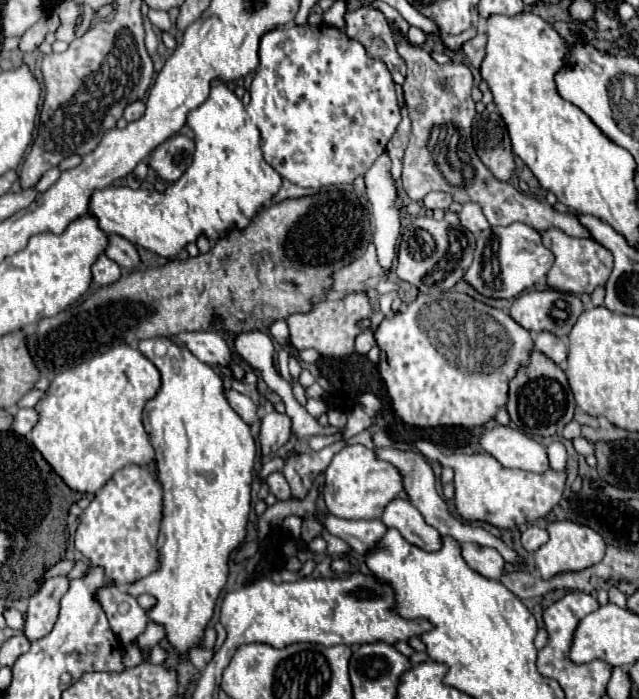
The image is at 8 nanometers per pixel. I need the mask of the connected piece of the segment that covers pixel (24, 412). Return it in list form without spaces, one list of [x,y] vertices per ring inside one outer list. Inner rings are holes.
[[[20,408],[14,414],[14,432],[18,432],[20,436],[26,436],[26,434],[30,434],[30,430],[34,428],[36,422],[38,422],[36,408]]]

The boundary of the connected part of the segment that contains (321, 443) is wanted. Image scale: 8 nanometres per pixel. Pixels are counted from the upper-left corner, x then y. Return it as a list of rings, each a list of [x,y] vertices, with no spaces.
[[[338,432],[338,434],[332,434],[332,436],[312,436],[310,438],[310,448],[312,450],[322,450],[322,448],[326,448],[328,444],[334,444],[334,442],[338,442],[342,438],[342,434]]]

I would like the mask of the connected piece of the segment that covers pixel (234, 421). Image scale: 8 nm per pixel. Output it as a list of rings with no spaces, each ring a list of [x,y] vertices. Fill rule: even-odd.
[[[150,338],[150,340],[142,340],[138,350],[148,358],[152,360],[152,364],[156,368],[160,368],[160,374],[162,374],[162,388],[158,390],[158,394],[144,406],[144,428],[152,440],[152,446],[156,450],[156,466],[158,466],[158,480],[162,484],[162,522],[160,522],[160,534],[158,534],[158,570],[154,570],[152,574],[148,574],[146,578],[134,582],[128,586],[128,594],[132,596],[140,596],[140,594],[150,594],[156,598],[156,604],[148,610],[148,618],[154,622],[154,624],[160,624],[166,632],[166,640],[170,642],[170,646],[180,654],[188,654],[188,650],[192,648],[202,648],[204,646],[204,630],[214,614],[214,608],[216,608],[216,600],[220,596],[220,590],[224,588],[226,580],[228,580],[228,562],[230,562],[230,554],[244,542],[246,538],[246,524],[248,524],[248,514],[250,514],[250,484],[252,484],[252,470],[254,470],[254,462],[256,462],[256,442],[250,434],[250,426],[230,408],[230,404],[226,402],[222,390],[222,378],[218,376],[218,372],[200,362],[196,356],[192,356],[186,348],[180,348],[176,344],[172,344],[168,338]]]

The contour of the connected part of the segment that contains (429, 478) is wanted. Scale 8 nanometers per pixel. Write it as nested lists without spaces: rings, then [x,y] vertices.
[[[378,448],[376,454],[378,454],[378,458],[394,464],[394,466],[400,470],[400,474],[404,476],[404,490],[406,490],[406,494],[408,494],[408,498],[410,498],[410,504],[420,510],[420,514],[424,516],[424,520],[426,520],[430,526],[434,526],[434,528],[440,532],[440,536],[450,536],[450,538],[454,538],[454,540],[458,540],[458,542],[476,542],[476,544],[480,544],[480,546],[492,546],[492,548],[496,548],[496,550],[502,554],[502,558],[504,558],[506,562],[520,564],[518,554],[516,554],[514,550],[510,550],[500,538],[492,536],[490,532],[486,532],[486,530],[480,528],[480,526],[464,524],[464,522],[456,520],[454,516],[450,516],[444,498],[440,498],[438,492],[436,492],[436,488],[434,488],[434,486],[436,486],[434,472],[432,472],[430,464],[424,460],[424,456],[422,456],[420,452],[416,452],[416,450],[398,452],[398,450],[394,450],[394,448]]]

